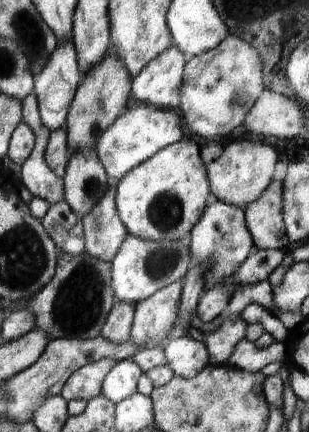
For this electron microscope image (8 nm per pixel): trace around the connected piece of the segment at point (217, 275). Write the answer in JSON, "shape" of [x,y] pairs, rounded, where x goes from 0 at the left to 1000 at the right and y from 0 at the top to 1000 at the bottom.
{"shape":[[[693,461],[673,481],[660,486],[647,514],[618,537],[621,549],[612,574],[621,581],[625,609],[644,609],[667,625],[660,632],[660,676],[670,669],[683,669],[689,660],[738,660],[738,653],[751,650],[761,618],[773,616],[812,588],[825,569],[825,556],[803,530],[799,498],[790,493],[790,484],[709,461]]]}

